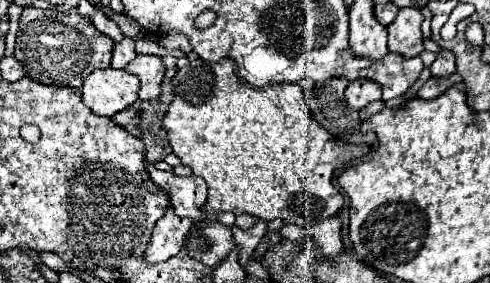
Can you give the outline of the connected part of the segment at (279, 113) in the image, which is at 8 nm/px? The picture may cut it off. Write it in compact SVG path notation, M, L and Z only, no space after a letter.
M192 60L172 78L174 102L164 116L170 146L184 166L192 168L208 184L206 212L250 214L260 220L282 218L284 222L312 228L314 224L336 216L344 208L344 196L332 186L332 174L338 166L370 152L368 146L354 146L336 140L320 128L308 112L304 92L298 84L270 84L268 88L252 88L234 72L232 60L204 62Z

